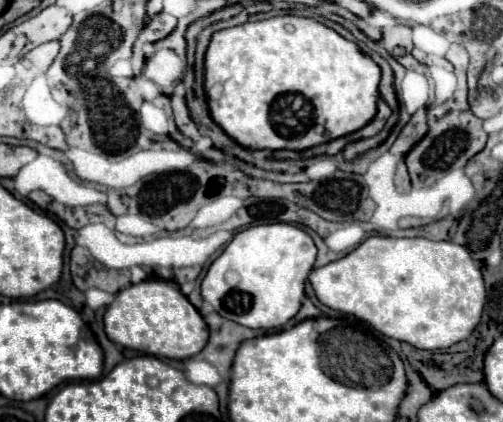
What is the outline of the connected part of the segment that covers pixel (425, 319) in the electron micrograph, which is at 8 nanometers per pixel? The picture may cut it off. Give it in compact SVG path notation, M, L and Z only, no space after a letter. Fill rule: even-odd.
M368 237L352 253L324 267L312 269L308 275L318 301L330 309L362 319L386 337L410 343L416 349L448 349L450 345L466 339L480 323L486 303L486 287L480 267L470 257L468 249L452 241L430 239L396 239L396 237Z

